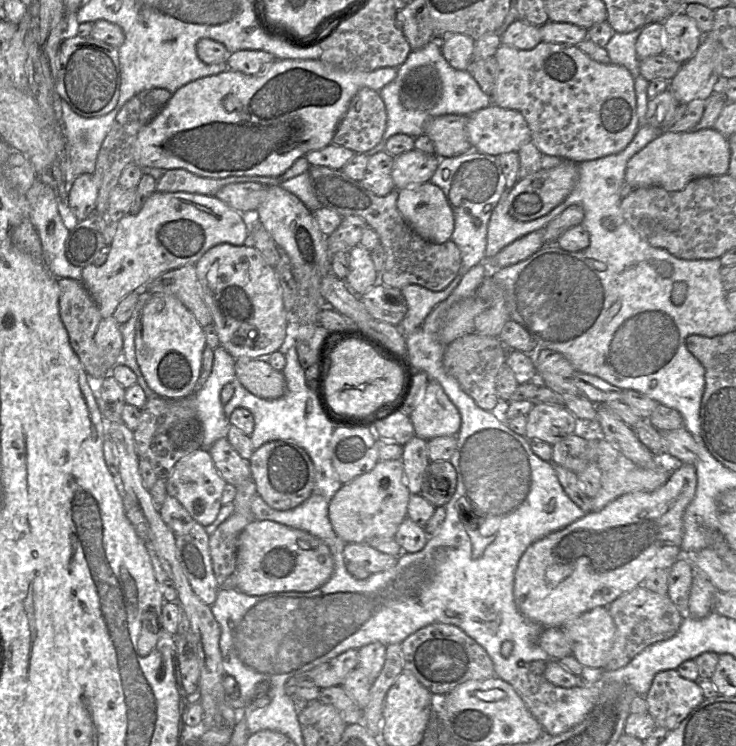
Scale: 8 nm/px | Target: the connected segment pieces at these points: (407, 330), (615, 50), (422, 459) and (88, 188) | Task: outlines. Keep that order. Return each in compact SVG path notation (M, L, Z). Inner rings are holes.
M458 271L453 281L445 289L437 292L416 284L407 285L401 289L401 293L406 300L407 312L397 327L404 336L413 334L421 327L434 307L449 297L463 276L464 274L460 274L460 271Z
M642 28L628 33L613 33L612 38L604 47L612 64L625 67L636 78L640 75L639 59L636 54L636 40Z
M414 435L404 446L403 472L410 494L420 494L425 470L431 462L428 457L428 441Z
M84 173L69 186L67 203L78 222L95 212L98 197L97 179L94 174Z

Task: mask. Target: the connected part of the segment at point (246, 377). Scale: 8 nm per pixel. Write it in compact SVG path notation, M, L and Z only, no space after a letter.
M236 359L236 378L252 394L263 399L278 399L286 392L282 371L275 370L266 359Z

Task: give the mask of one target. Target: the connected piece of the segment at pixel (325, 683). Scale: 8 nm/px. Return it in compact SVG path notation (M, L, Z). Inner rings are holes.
M349 649L310 670L309 676L320 689L341 686L346 676L358 667L358 654L357 649Z

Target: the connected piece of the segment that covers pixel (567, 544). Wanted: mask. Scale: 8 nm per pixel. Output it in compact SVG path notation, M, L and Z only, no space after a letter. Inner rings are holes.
M683 464L671 472L667 482L652 492L631 492L624 494L603 509L586 513L579 520L570 525L552 532L547 536L532 543L520 558L514 577L514 599L519 612L525 617L536 621L544 627L562 627L567 621L596 607L608 607L615 599L642 585L643 581L653 571L663 568L670 569L673 563L682 555L681 543L683 538L683 515L689 504L694 499L697 487L697 474L695 466Z

